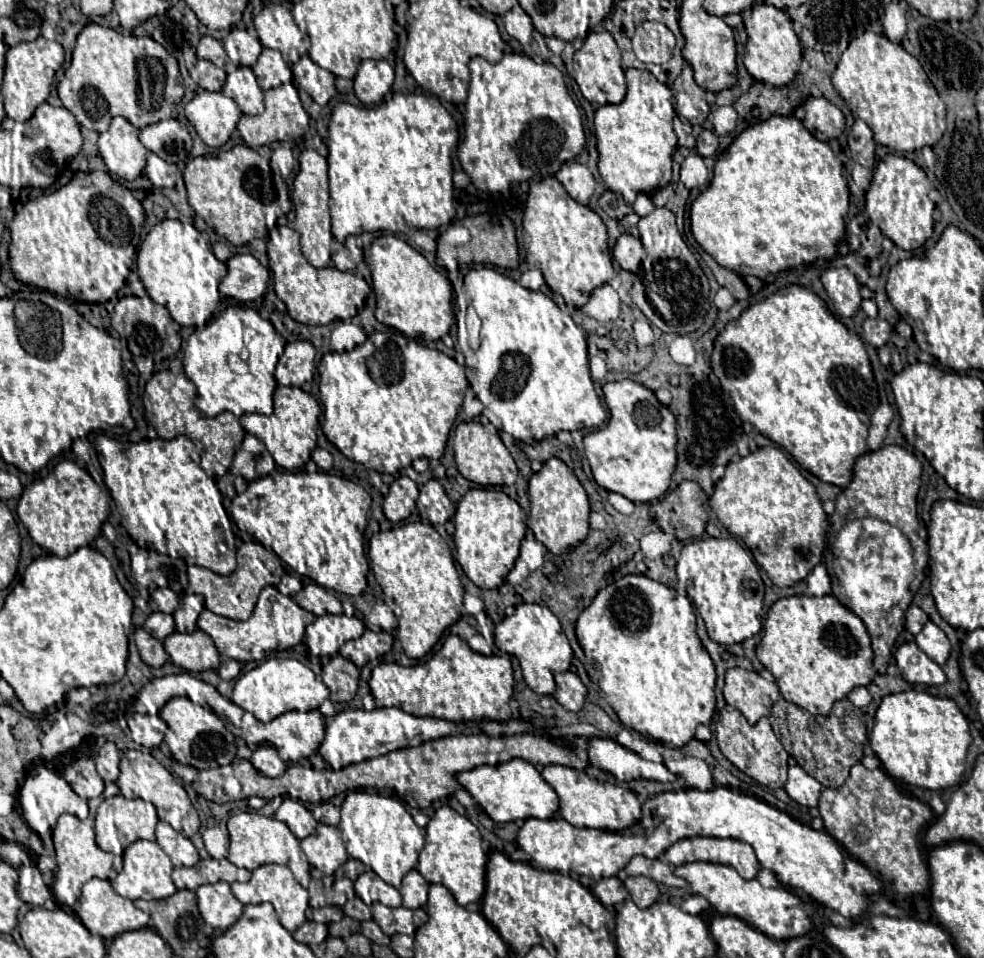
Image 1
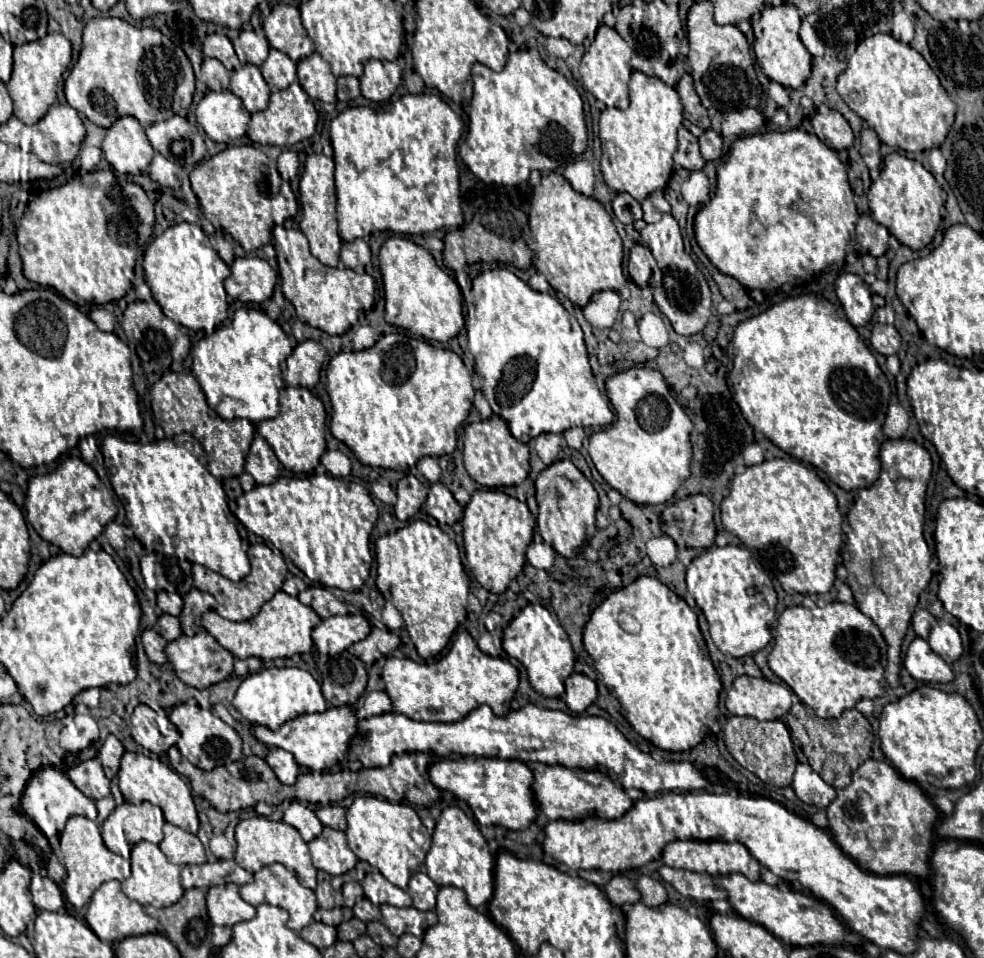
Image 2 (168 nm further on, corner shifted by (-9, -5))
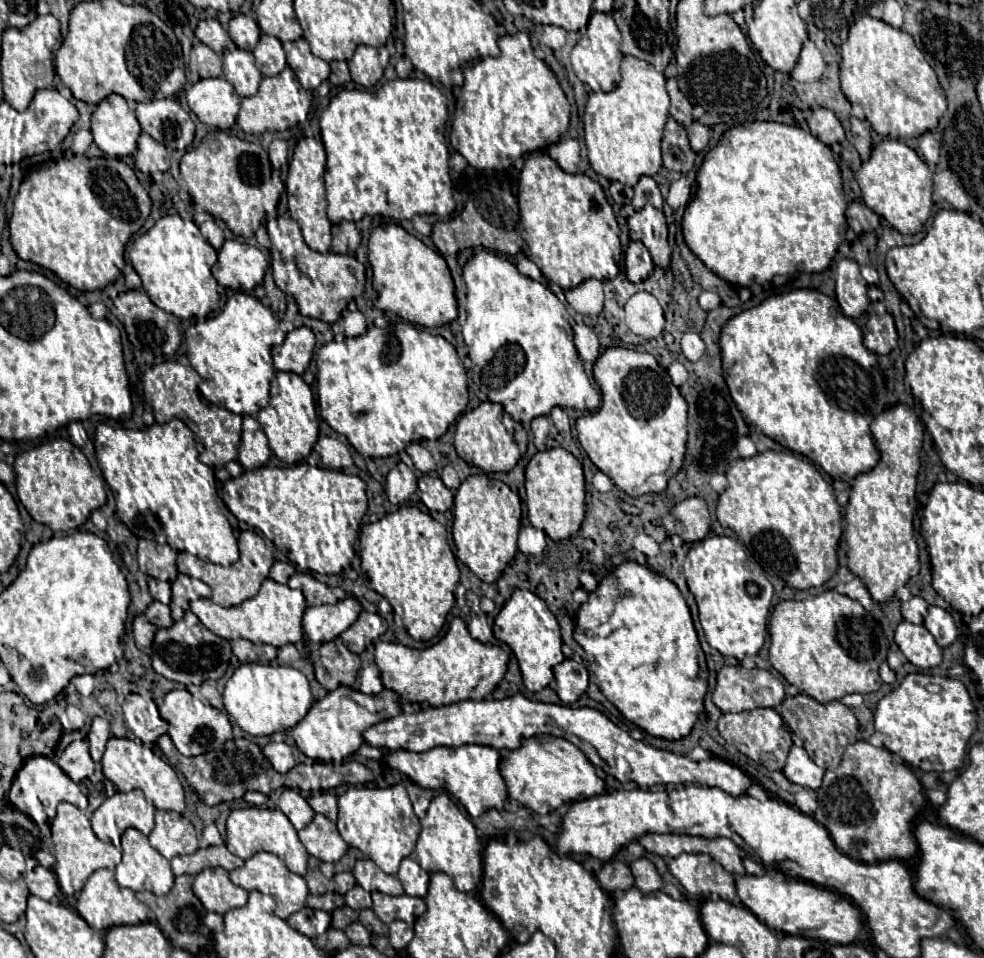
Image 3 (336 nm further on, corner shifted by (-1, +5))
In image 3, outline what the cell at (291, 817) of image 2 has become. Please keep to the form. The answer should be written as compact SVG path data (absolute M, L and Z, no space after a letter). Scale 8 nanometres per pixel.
M284 790L282 796L278 798L278 808L288 816L288 820L294 824L296 830L302 830L308 822L312 822L314 818L314 810L312 806L294 790Z

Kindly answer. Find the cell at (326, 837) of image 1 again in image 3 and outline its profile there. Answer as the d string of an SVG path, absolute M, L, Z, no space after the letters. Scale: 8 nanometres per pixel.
M316 814L314 820L298 834L306 850L322 862L338 862L348 850L348 844L338 834L336 824L324 818L324 814Z

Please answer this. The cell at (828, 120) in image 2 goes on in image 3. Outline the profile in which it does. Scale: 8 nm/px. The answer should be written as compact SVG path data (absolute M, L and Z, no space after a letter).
M816 108L812 116L808 118L808 126L810 126L812 136L822 140L826 146L840 144L844 140L844 128L840 120L828 108Z

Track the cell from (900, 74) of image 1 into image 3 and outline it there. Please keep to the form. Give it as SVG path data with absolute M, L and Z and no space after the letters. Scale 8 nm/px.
M864 16L850 27L840 54L842 92L852 104L862 106L866 120L878 134L914 138L938 126L938 120L946 112L946 96L936 72L930 68L910 34L872 16Z

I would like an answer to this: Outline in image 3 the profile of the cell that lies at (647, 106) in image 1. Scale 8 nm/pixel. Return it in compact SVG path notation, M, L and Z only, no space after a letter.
M624 56L622 60L622 82L612 92L592 92L586 102L584 112L584 140L588 148L588 160L594 172L608 180L618 180L626 186L636 186L640 176L654 176L662 168L662 156L660 156L660 140L662 130L668 120L668 106L670 98L666 94L666 78L662 72L658 72L652 64Z

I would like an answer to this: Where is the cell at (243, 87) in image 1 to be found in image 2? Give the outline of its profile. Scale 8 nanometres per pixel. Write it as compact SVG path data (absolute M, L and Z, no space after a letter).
M246 64L240 70L234 70L230 78L230 92L244 102L250 114L262 112L264 108L268 108L270 88L264 82L258 66Z

